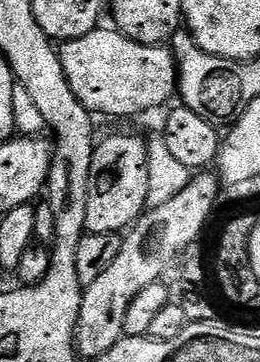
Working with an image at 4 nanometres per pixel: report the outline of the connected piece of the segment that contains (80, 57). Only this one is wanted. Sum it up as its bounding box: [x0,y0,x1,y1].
[58,27,178,117]

